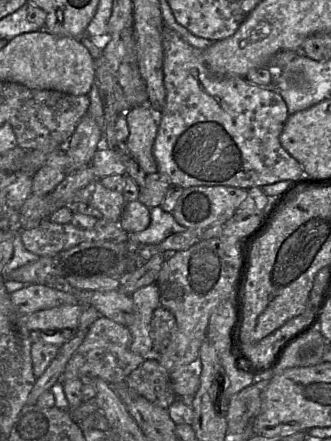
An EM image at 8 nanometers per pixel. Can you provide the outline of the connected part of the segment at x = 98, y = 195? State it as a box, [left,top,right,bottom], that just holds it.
[72,177,126,222]

